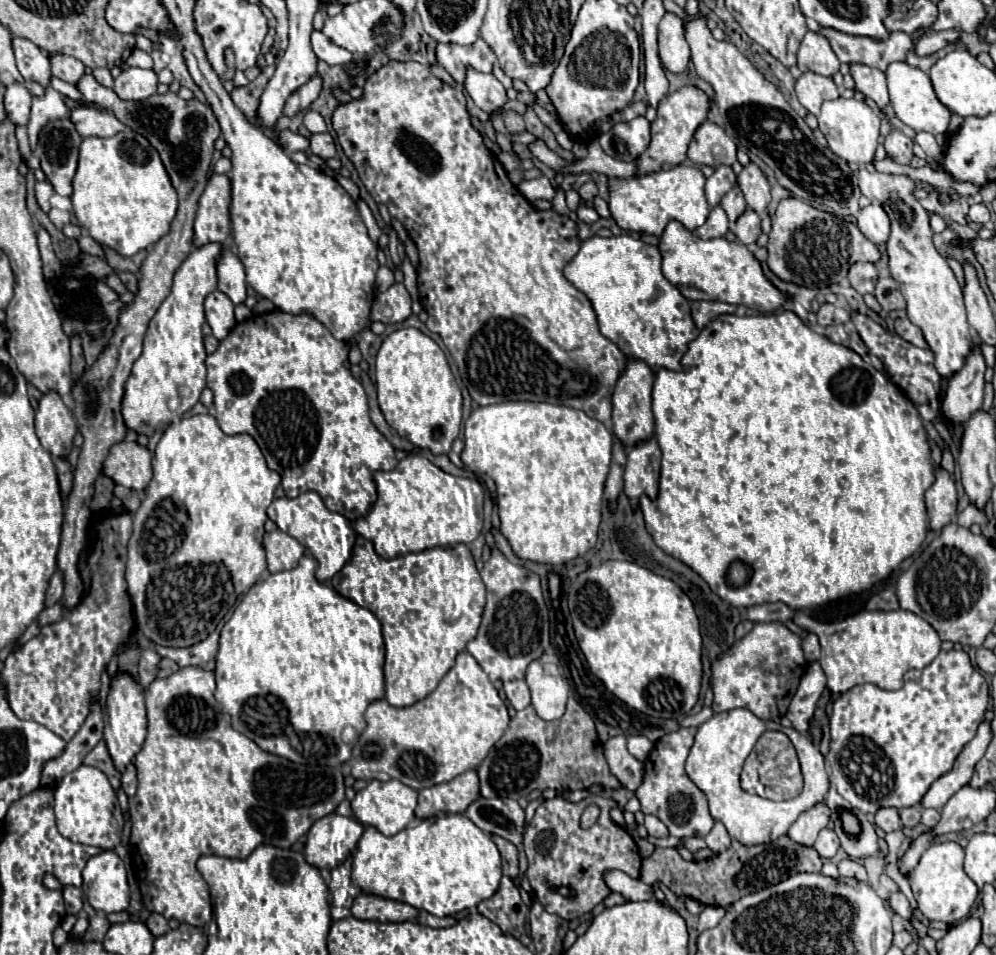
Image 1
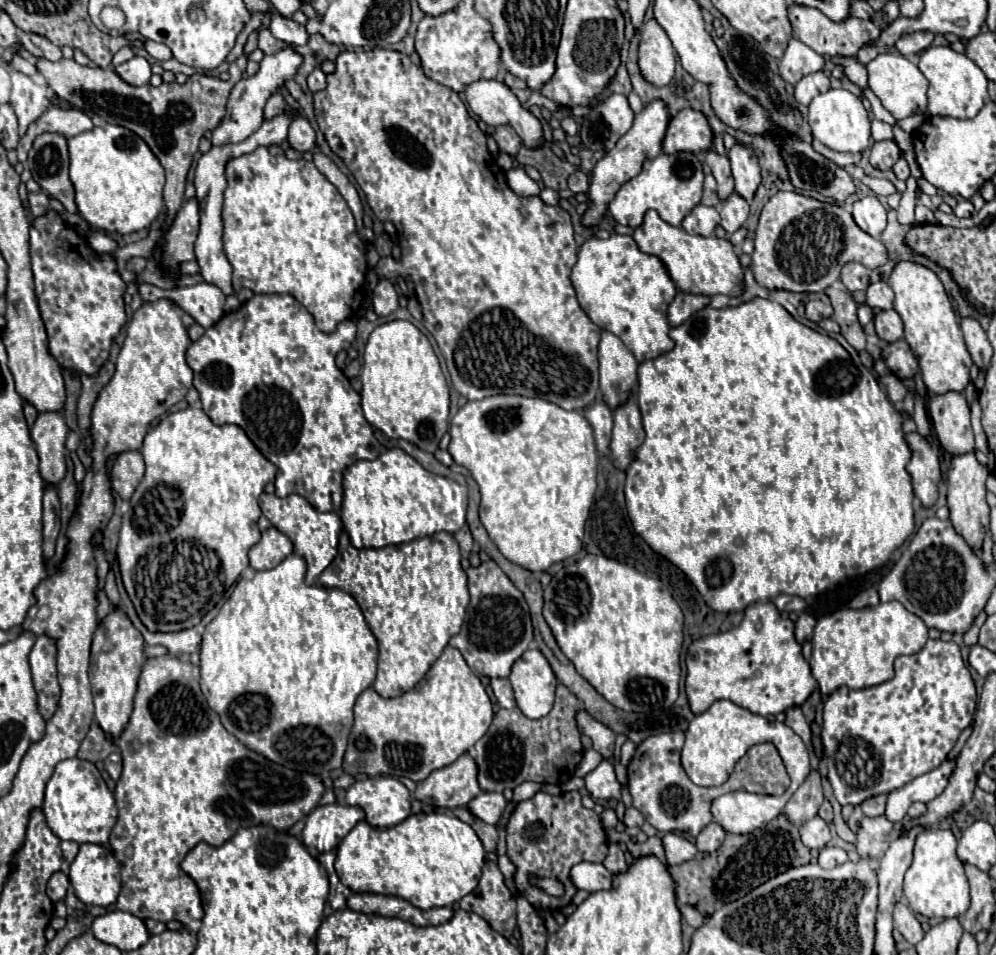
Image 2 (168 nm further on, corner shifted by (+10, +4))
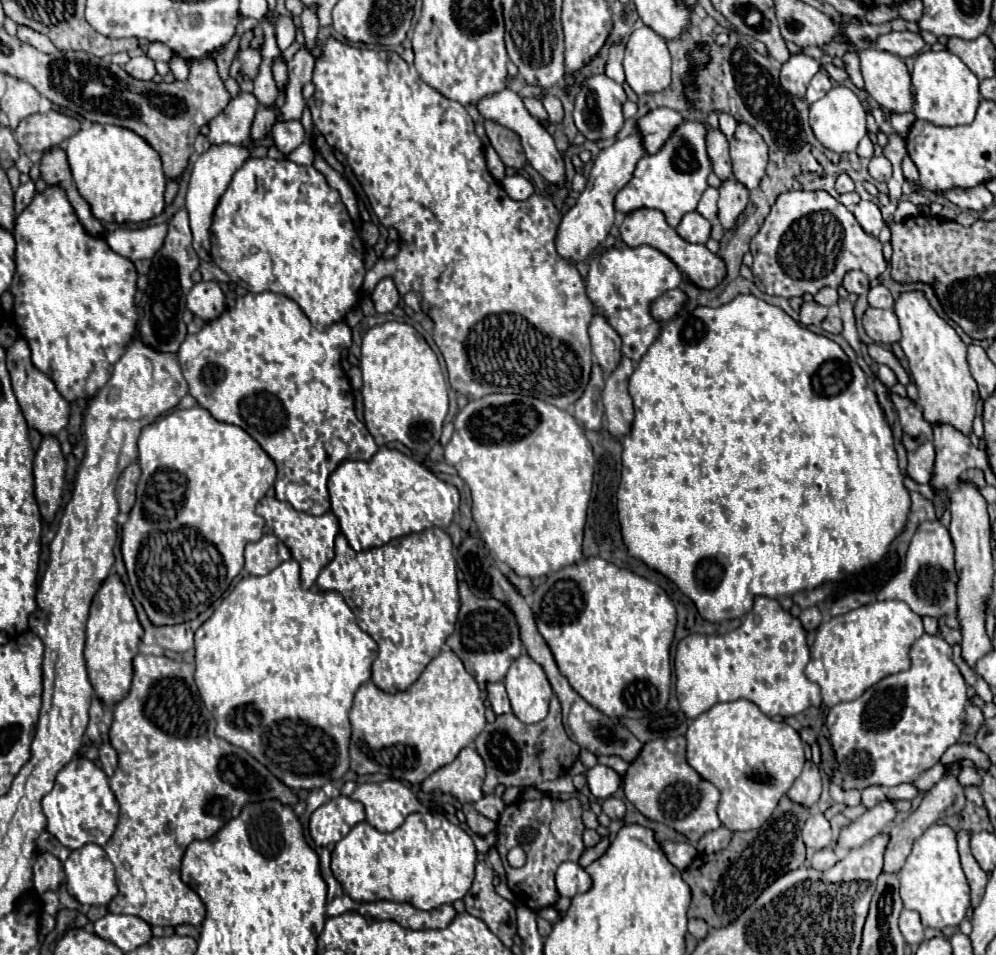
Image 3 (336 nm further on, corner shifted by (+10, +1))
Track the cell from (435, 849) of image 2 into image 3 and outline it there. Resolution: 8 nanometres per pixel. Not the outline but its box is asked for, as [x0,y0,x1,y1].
[332,811,476,911]

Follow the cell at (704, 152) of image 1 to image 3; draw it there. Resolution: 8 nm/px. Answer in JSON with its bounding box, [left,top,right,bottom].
[636,107,682,155]

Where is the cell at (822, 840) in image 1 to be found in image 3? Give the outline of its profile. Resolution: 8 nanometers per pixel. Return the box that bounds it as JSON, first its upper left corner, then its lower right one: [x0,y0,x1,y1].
[802,811,832,849]

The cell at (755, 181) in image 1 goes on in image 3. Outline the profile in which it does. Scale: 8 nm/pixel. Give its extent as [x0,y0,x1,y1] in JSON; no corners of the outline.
[730,123,768,189]

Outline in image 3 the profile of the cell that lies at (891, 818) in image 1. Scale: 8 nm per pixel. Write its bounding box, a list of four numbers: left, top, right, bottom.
[862,785,886,809]

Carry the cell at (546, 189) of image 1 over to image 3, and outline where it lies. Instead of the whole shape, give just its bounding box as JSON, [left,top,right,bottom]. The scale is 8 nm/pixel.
[500,175,534,201]

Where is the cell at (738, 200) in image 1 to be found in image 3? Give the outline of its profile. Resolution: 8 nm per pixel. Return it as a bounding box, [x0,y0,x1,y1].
[708,127,732,181]

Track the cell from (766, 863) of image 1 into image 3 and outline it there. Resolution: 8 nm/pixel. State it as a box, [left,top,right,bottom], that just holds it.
[684,795,810,927]

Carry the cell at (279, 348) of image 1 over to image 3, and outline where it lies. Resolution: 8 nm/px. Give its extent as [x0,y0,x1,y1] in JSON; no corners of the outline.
[178,291,378,515]

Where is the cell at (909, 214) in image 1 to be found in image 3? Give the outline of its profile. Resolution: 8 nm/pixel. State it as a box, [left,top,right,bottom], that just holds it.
[894,291,978,435]

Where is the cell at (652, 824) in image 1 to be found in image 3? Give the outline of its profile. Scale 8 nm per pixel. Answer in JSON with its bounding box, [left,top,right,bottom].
[602,797,626,819]

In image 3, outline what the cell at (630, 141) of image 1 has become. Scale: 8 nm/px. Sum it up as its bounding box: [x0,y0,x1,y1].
[574,73,626,139]

